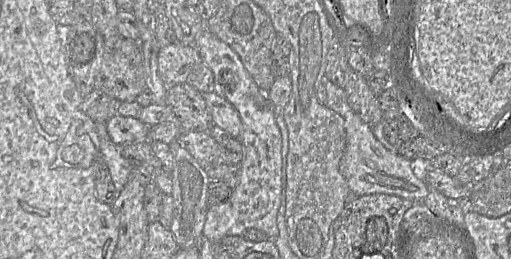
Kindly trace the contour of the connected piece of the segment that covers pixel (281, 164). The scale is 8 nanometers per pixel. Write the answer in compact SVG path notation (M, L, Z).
M207 28L195 40L201 60L212 70L216 94L225 98L238 111L242 131L238 138L244 148L240 164L241 176L229 199L210 206L203 227L203 237L216 242L225 236L242 236L250 229L263 231L269 240L278 236L277 215L284 188L286 198L286 161L281 156L281 133L276 123L277 111L272 107L266 94L257 86L245 69L239 55Z

